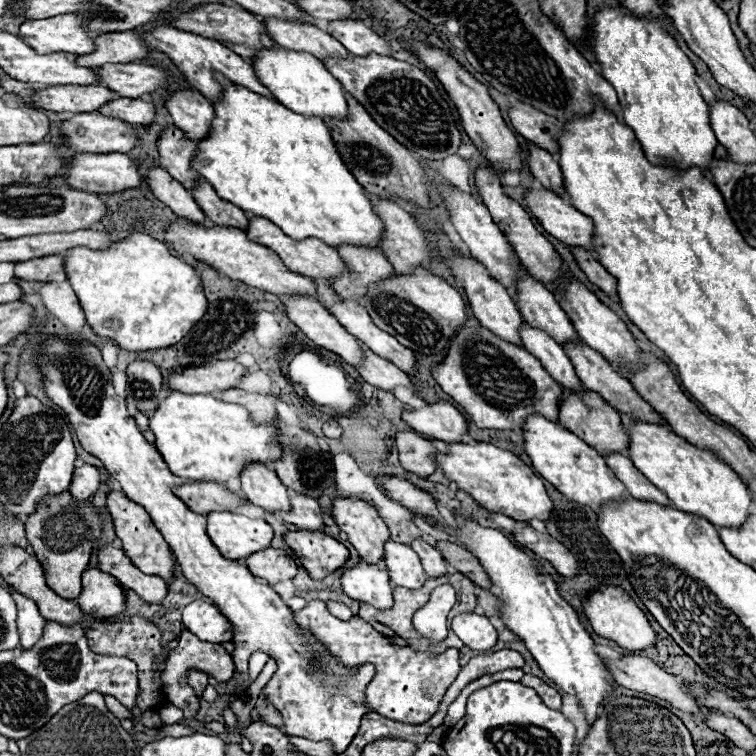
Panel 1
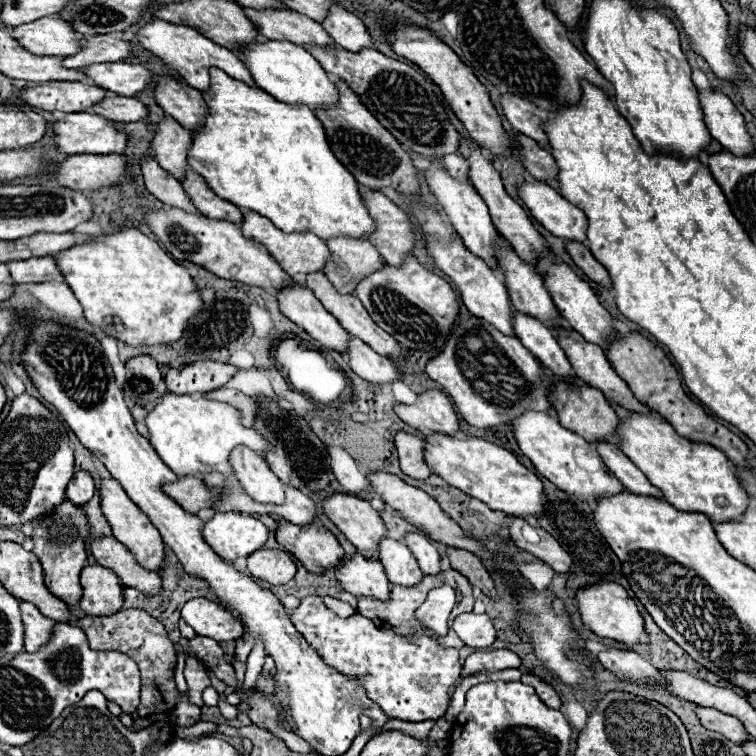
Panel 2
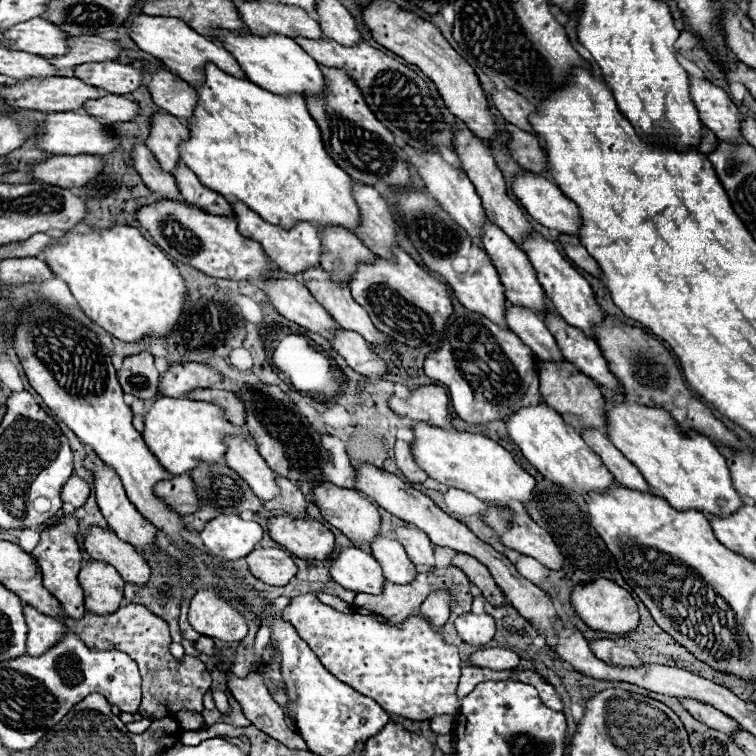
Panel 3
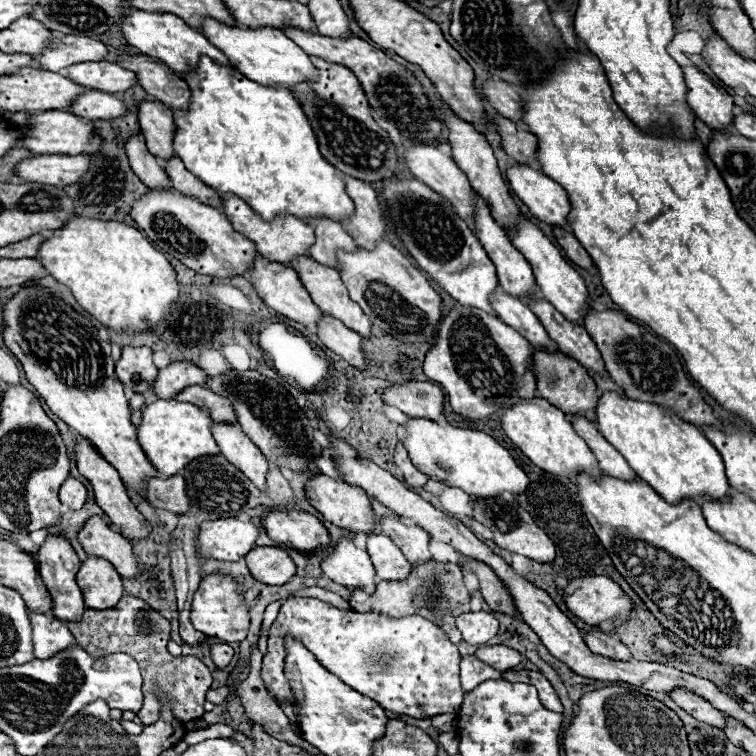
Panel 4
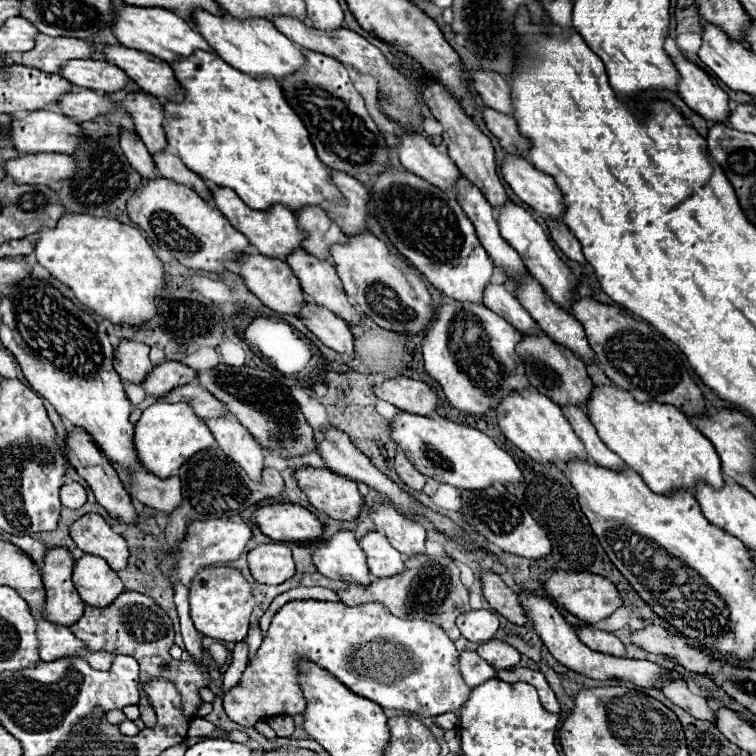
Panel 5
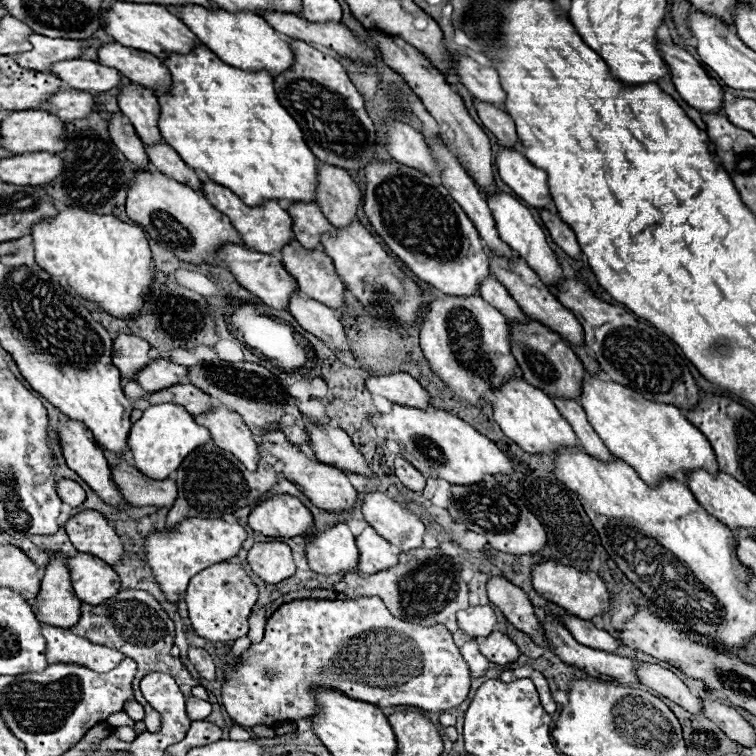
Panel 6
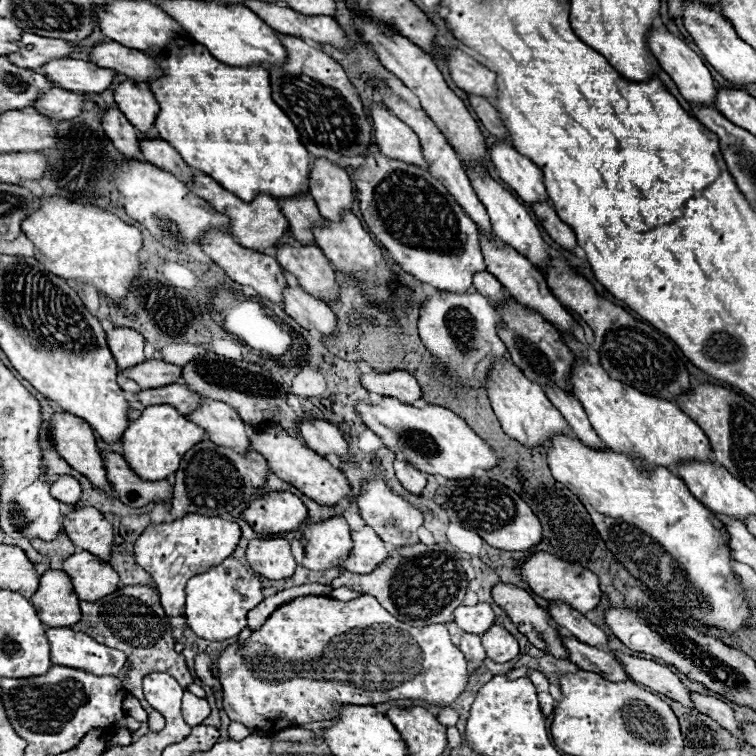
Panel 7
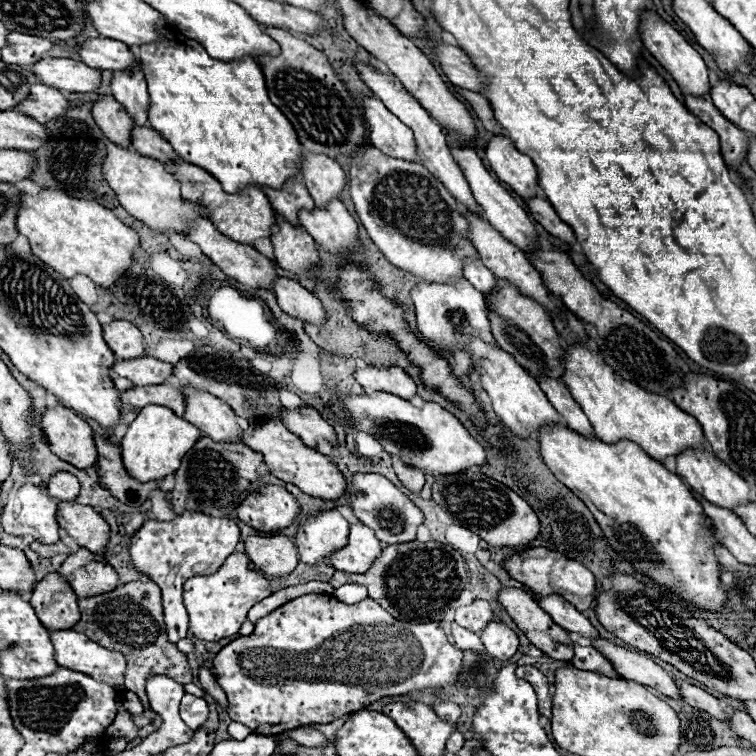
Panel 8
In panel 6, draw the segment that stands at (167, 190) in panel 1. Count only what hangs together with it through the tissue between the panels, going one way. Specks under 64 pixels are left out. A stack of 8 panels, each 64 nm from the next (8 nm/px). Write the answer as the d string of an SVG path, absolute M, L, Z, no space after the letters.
M114 114L110 118L110 126L108 132L112 136L112 142L116 144L116 148L138 168L150 168L148 156L144 152L144 144L142 140L136 136L136 130L132 128L132 124L124 124L122 122L122 114Z

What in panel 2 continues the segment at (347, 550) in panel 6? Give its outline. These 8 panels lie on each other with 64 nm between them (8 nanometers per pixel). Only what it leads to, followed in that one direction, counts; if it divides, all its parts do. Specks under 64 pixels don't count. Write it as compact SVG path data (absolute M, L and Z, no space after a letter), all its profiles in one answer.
M354 554L336 566L336 580L340 586L354 596L372 596L378 600L388 600L390 582L378 560Z

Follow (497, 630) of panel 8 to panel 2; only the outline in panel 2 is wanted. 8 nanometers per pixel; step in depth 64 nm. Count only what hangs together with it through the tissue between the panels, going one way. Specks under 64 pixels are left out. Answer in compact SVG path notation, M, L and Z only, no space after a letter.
M500 648L500 650L488 650L488 652L474 652L466 658L464 668L462 668L462 678L472 674L472 672L498 672L504 668L518 668L520 658L516 652Z

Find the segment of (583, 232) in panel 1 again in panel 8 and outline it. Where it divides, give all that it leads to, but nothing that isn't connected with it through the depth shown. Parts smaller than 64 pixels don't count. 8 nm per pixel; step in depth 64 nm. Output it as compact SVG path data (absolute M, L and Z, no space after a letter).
M490 136L486 140L486 158L496 176L520 196L544 196L538 186L536 168L528 156L516 150L510 138Z

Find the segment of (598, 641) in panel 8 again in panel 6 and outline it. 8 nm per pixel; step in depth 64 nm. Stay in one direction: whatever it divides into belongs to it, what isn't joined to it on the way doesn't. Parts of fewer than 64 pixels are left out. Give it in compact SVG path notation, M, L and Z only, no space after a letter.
M642 662L636 668L636 674L640 678L642 684L646 684L648 688L660 692L662 696L670 698L672 702L680 704L682 708L688 708L688 712L692 714L702 714L702 702L698 696L694 696L688 686L668 668L662 668L658 664L650 664L650 662Z

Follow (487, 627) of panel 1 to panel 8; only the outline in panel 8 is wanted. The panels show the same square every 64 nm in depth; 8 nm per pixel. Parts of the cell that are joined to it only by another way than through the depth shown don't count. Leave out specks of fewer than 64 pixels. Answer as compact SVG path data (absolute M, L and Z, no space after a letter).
M474 600L468 606L456 608L454 622L460 624L460 626L464 626L464 628L470 628L472 632L480 632L480 630L486 628L486 624L490 622L490 618L492 618L490 604L486 600Z

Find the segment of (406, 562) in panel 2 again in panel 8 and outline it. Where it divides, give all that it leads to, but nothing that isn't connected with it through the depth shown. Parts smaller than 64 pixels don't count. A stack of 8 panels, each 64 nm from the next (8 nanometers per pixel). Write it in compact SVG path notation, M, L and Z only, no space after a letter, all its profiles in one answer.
M354 524L350 526L348 544L340 548L340 552L332 552L326 564L334 566L340 572L364 574L380 552L382 552L382 542L376 540L374 532L364 524Z

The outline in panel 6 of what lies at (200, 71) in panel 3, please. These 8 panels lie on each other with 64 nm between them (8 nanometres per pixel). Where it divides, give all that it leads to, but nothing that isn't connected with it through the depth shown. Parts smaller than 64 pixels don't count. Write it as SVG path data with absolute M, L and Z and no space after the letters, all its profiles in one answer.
M114 2L110 10L104 10L104 30L108 36L112 36L116 42L128 48L136 48L142 52L150 52L158 56L160 60L166 60L172 52L186 54L190 52L200 40L188 32L186 24L182 24L180 18L170 14L164 6L156 4L136 4L136 2Z

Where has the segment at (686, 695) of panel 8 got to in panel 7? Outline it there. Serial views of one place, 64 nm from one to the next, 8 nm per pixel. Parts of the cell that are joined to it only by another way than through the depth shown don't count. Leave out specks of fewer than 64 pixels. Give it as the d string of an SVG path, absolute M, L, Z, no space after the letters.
M690 690L690 696L692 696L692 704L698 712L714 718L722 728L726 728L728 732L732 732L732 736L736 738L742 738L742 732L740 732L740 722L736 720L736 714L734 710L718 700L718 698L712 698L712 696L706 696L706 694L698 694L698 692L692 692Z

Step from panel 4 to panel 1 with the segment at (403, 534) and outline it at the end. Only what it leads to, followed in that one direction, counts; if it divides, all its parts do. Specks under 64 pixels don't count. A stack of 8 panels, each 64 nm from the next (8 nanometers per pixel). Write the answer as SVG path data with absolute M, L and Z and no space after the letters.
M416 538L410 542L410 546L416 550L416 554L420 556L420 562L422 562L422 568L424 572L430 576L430 578L438 578L438 576L444 576L446 574L446 564L444 564L444 558L442 554L430 546L428 542Z

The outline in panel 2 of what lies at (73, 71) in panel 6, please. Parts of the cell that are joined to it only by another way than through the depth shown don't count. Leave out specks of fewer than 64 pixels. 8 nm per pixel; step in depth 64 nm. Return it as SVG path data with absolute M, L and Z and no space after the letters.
M128 62L92 64L92 68L82 68L82 70L92 80L92 84L110 90L118 96L134 96L136 92L144 90L154 76L142 64Z

